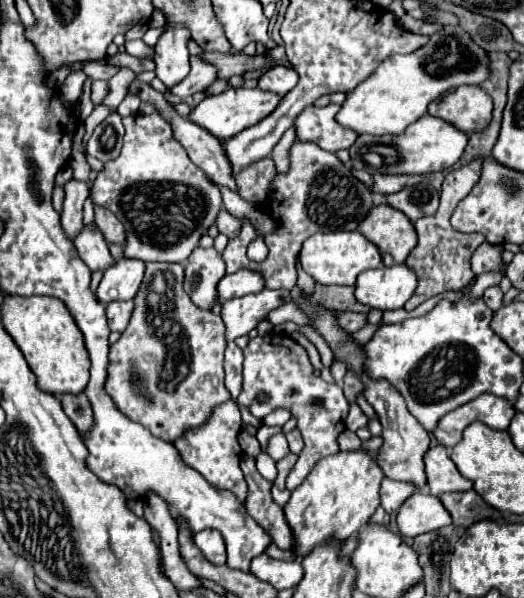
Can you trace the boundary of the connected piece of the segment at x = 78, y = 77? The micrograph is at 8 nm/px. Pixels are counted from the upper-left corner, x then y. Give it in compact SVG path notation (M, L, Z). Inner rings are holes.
M74 70L68 74L68 78L64 80L62 84L62 100L68 102L68 104L76 104L80 94L82 94L82 86L84 86L84 80L86 80L86 74L82 70Z

